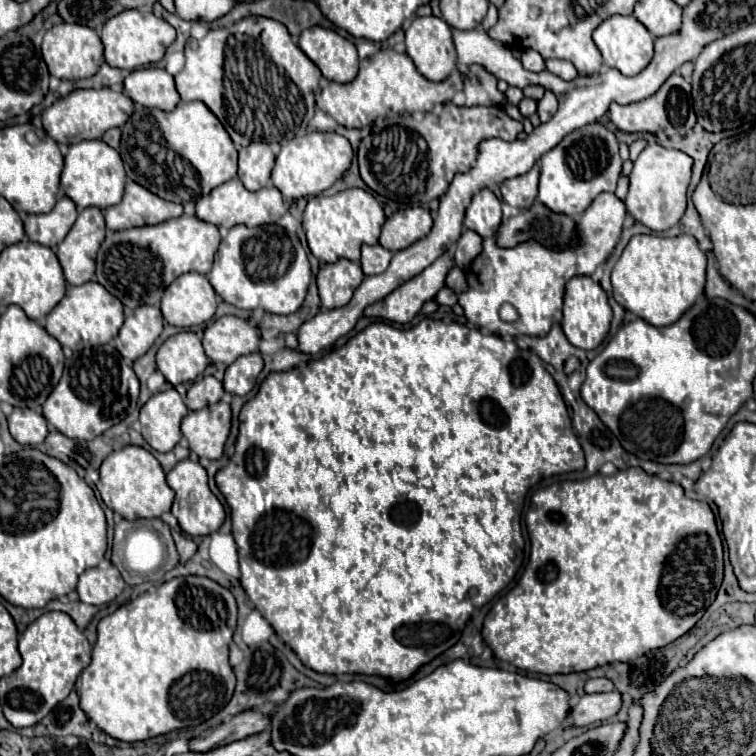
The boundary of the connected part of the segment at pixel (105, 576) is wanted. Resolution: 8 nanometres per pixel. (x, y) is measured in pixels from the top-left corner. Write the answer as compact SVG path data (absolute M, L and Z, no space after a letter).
M114 565L106 569L94 567L94 569L84 571L76 587L80 601L88 605L110 603L122 593L122 589L124 589L124 579Z

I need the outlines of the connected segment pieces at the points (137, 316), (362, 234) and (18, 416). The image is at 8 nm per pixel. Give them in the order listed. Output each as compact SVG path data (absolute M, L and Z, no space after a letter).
M136 307L134 313L126 317L122 329L114 339L120 355L130 361L142 357L162 333L162 321L164 319L158 307Z
M346 189L332 197L316 195L308 201L304 211L302 227L306 227L306 239L314 257L326 263L336 263L338 259L360 261L360 245L376 245L380 229L384 225L384 209L374 199L372 193L364 189Z
M14 409L14 413L8 417L10 433L12 437L22 445L38 445L48 435L48 423L42 415L30 411L30 409Z

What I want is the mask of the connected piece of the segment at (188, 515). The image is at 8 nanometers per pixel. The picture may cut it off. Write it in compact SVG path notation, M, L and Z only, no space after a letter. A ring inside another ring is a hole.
M190 459L180 461L166 475L166 481L174 489L174 493L176 493L176 499L174 499L174 505L172 505L172 515L178 519L178 523L180 523L184 533L196 537L196 535L210 535L210 533L220 529L220 525L226 519L226 511L224 511L222 503L218 501L218 497L210 491L206 469L200 463L190 461Z

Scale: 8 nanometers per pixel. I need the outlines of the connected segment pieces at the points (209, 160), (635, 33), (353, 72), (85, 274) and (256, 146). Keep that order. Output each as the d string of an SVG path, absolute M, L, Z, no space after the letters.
M190 101L190 103L178 103L174 111L158 111L158 109L146 109L136 107L134 115L126 121L122 127L122 143L120 143L120 157L124 161L126 175L136 181L138 185L146 187L148 191L156 193L158 197L180 203L186 207L188 213L192 213L194 203L210 193L214 187L230 181L236 177L236 147L218 121L218 117L202 103L202 101Z
M612 15L594 31L594 43L600 49L604 63L618 69L622 75L638 75L652 59L654 37L634 15Z
M310 27L300 35L300 49L330 81L350 83L358 75L358 53L352 41L332 29Z
M86 207L58 245L58 261L70 285L88 283L94 277L96 253L104 239L104 217L98 207Z
M250 143L250 147L238 147L238 179L248 191L258 191L270 183L270 171L274 167L274 153L266 143Z

